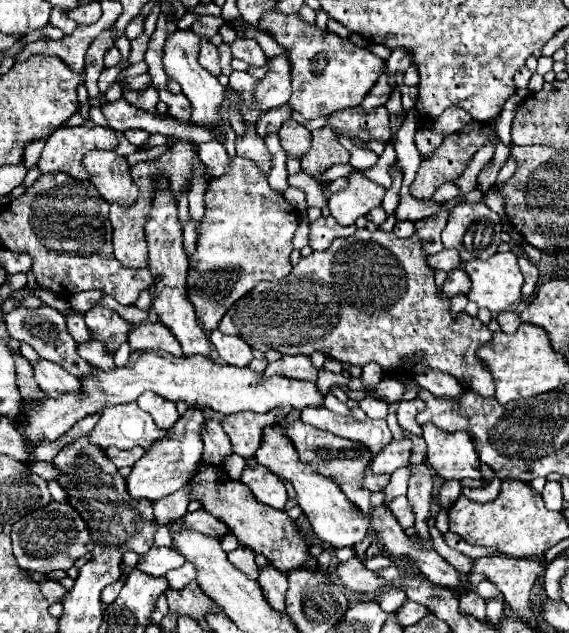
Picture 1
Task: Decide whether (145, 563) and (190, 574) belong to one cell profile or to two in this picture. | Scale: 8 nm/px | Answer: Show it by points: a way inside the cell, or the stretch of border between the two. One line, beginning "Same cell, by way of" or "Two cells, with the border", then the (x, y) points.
Two cells, with the border (165, 577), (165, 575), (168, 572), (171, 572), (176, 568), (180, 568), (180, 566), (184, 565), (187, 561)

